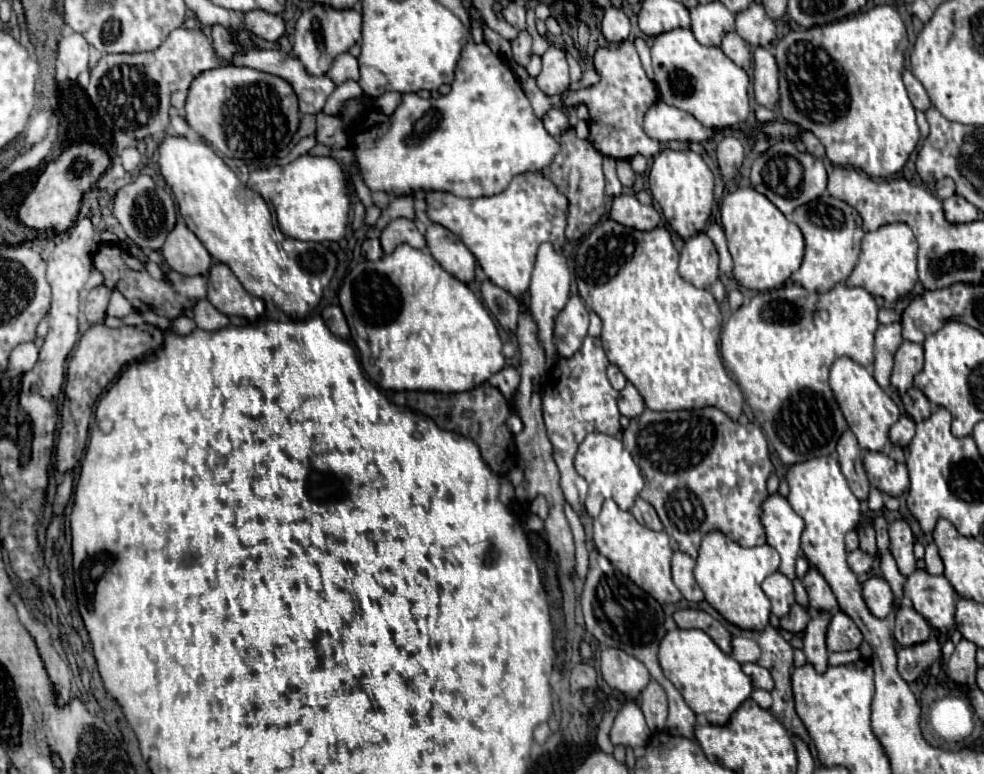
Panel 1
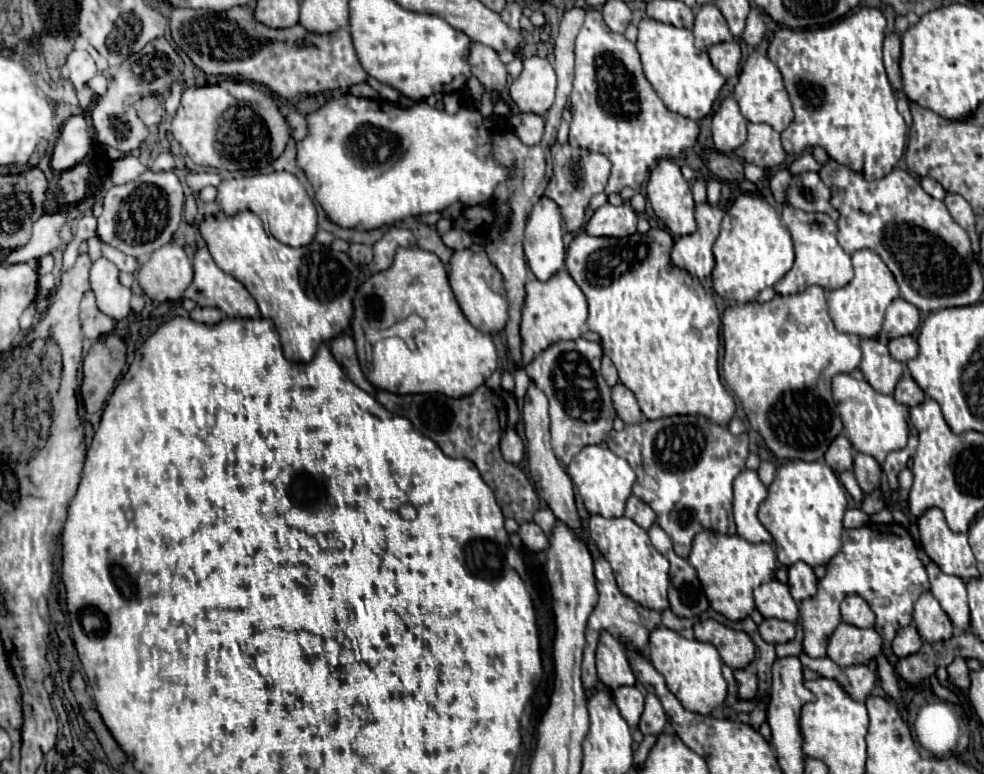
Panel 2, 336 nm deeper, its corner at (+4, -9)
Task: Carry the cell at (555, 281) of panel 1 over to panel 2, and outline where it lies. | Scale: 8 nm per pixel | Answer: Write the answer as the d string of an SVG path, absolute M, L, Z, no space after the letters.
M541 196L533 204L533 210L531 210L531 214L527 218L527 224L525 224L525 240L523 240L523 244L525 244L527 264L529 264L531 272L535 274L535 278L547 280L557 270L563 268L563 264L565 264L565 244L563 244L561 214L559 214L559 206L551 198Z

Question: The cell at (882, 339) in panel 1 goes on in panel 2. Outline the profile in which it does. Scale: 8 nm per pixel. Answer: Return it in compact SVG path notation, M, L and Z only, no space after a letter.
M895 298L887 306L883 334L889 340L913 334L917 330L917 326L919 326L919 310L911 302L905 302L905 298Z

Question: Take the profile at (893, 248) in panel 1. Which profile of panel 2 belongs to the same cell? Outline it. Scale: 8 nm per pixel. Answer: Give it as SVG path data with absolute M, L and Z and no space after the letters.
M859 250L853 256L853 280L839 290L827 292L827 304L829 304L829 316L833 318L833 324L841 332L857 334L859 338L875 338L881 332L885 308L899 296L899 286L891 274L891 270L885 266L885 262L871 250Z

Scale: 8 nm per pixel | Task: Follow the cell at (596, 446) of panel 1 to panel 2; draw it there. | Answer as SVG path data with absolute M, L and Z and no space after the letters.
M605 444L597 446L585 446L567 466L567 472L587 508L591 514L599 514L603 518L619 518L623 516L625 502L631 496L631 486L635 482L635 472L627 464L627 460L615 456Z

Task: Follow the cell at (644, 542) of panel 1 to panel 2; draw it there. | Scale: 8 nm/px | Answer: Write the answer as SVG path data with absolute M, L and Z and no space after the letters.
M599 514L589 518L589 538L595 542L597 550L603 554L603 558L611 564L615 580L619 590L639 602L645 608L651 610L665 610L669 608L667 602L667 586L669 586L669 562L665 556L661 556L645 530L641 530L633 520L621 516L621 518L603 518Z

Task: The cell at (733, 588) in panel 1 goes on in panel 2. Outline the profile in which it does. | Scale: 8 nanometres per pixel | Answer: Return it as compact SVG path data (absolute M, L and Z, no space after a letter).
M703 530L693 538L693 548L687 560L697 570L711 606L733 622L747 618L755 610L753 590L773 578L777 564L777 556L771 544L751 544L737 534L713 534L713 530Z

